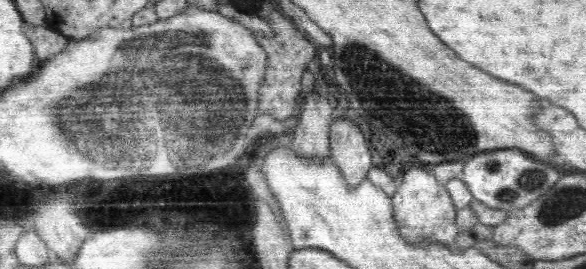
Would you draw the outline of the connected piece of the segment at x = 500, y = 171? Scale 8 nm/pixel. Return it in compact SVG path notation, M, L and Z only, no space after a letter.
M493 150L467 158L461 179L469 187L473 197L485 206L512 211L525 208L548 193L561 177L553 166L535 162L519 150Z

